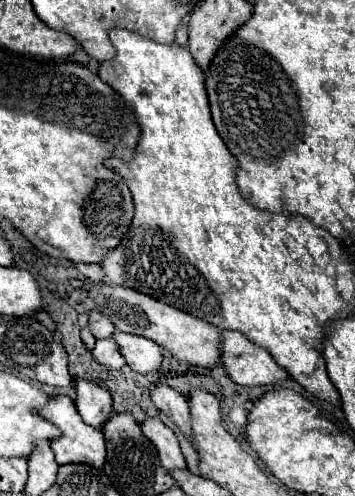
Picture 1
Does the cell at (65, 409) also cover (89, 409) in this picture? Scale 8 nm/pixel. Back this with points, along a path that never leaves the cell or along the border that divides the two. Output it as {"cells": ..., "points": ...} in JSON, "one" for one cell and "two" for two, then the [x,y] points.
{"cells":"two","points":[[75,401],[78,413],[80,413],[82,419],[88,425],[91,425],[96,429],[102,430]]}

